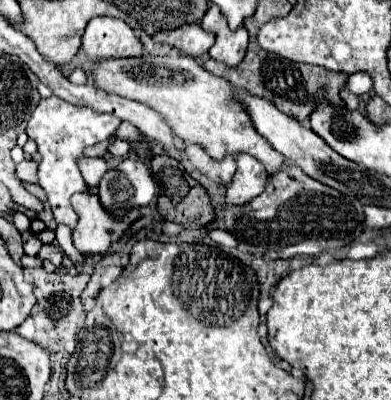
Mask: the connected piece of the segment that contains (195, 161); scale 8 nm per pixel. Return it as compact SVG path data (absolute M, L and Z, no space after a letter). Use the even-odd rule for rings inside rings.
M188 146L186 156L192 162L192 166L214 184L228 186L232 182L232 176L236 172L234 156L226 156L222 162L218 162L218 160L212 160L200 146Z

